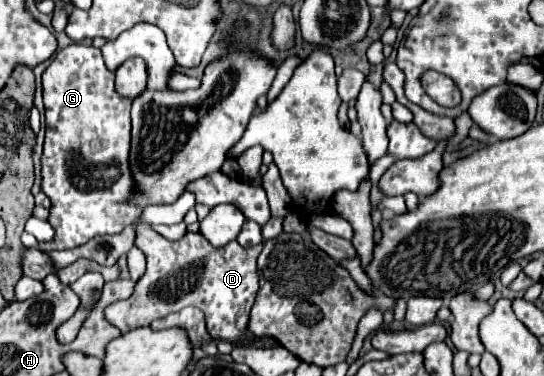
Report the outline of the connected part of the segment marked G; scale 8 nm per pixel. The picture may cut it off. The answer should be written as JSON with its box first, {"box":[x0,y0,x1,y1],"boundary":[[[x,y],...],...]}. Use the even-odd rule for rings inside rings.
{"box":[36,43,142,251],"boundary":[[[72,43],[64,47],[42,75],[44,85],[44,107],[46,107],[46,141],[40,159],[42,193],[36,195],[36,205],[50,209],[48,223],[54,227],[56,237],[48,243],[38,243],[42,251],[50,249],[72,249],[84,245],[96,235],[114,235],[136,221],[142,209],[132,209],[122,205],[130,195],[130,169],[128,169],[128,149],[130,149],[130,105],[132,99],[122,97],[116,91],[114,71],[104,63],[102,51],[94,45]]]}

